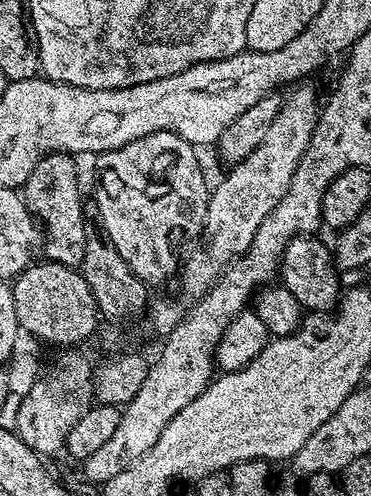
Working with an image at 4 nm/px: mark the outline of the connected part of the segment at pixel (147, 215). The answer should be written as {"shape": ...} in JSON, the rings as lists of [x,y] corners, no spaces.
{"shape":[[[156,131],[97,158],[98,186],[94,197],[102,220],[101,232],[147,286],[162,285],[173,273],[175,276],[184,250],[201,234],[210,189],[194,153],[195,146],[180,139],[180,135]]]}

